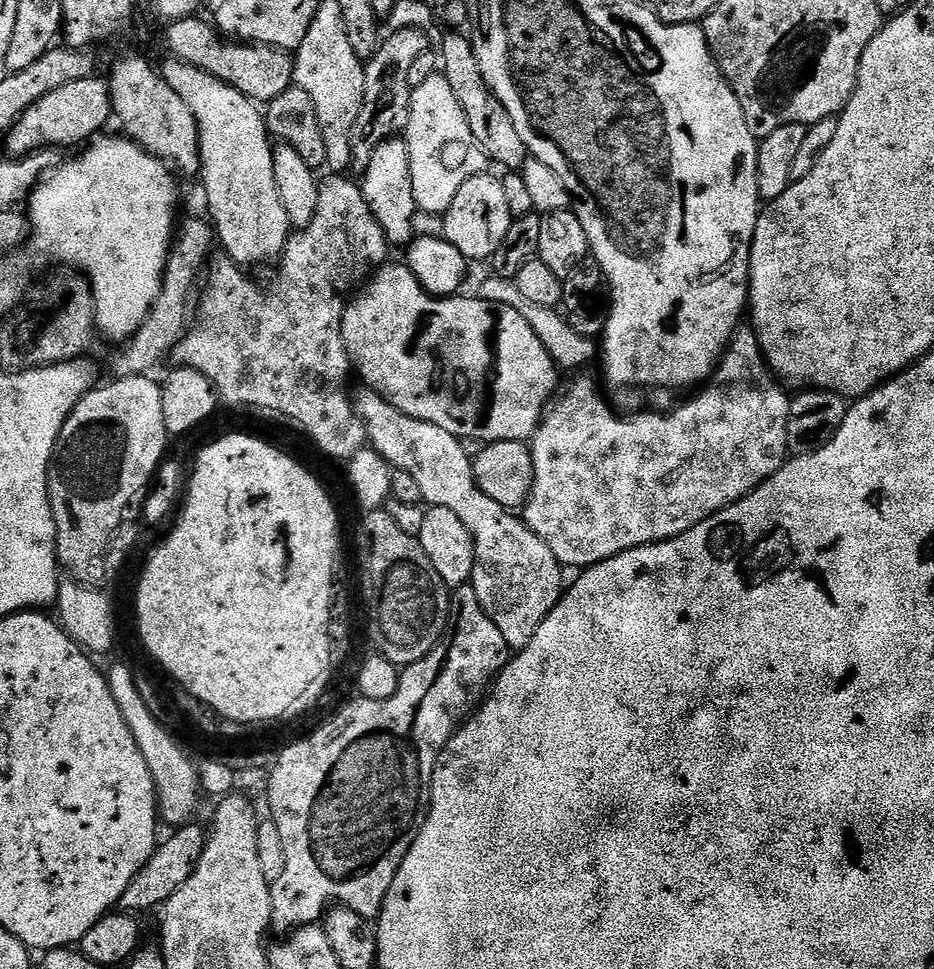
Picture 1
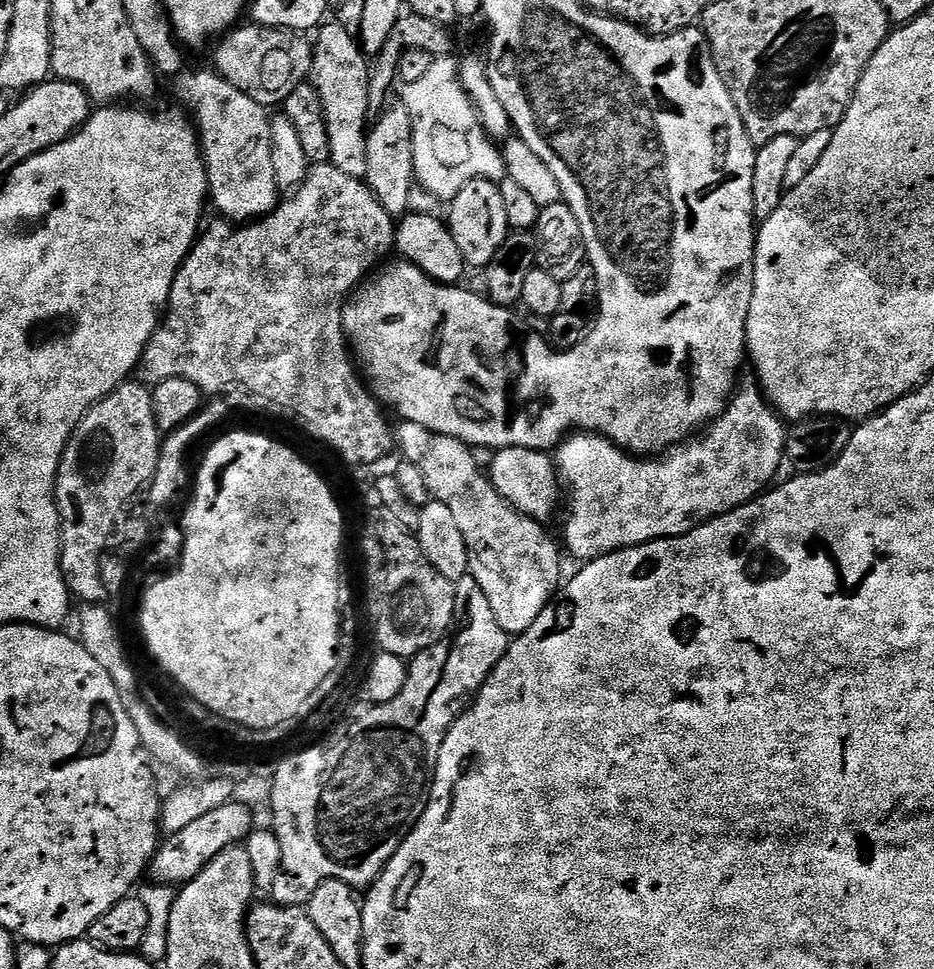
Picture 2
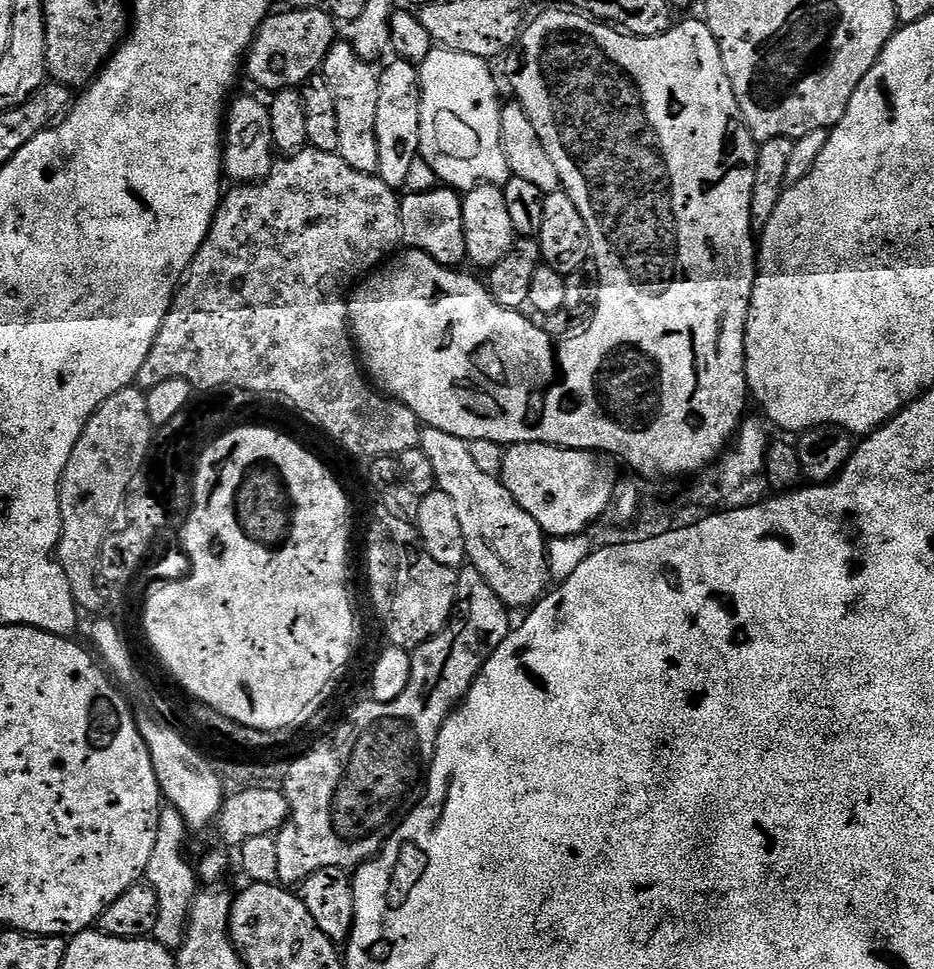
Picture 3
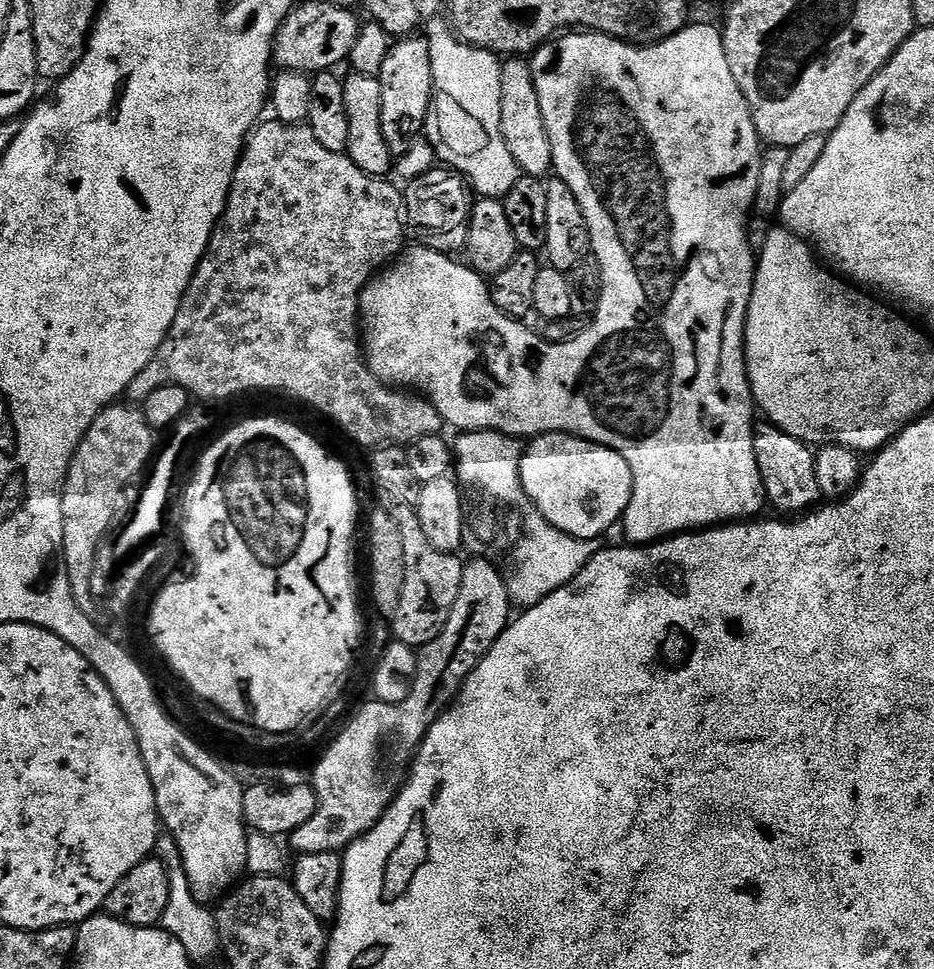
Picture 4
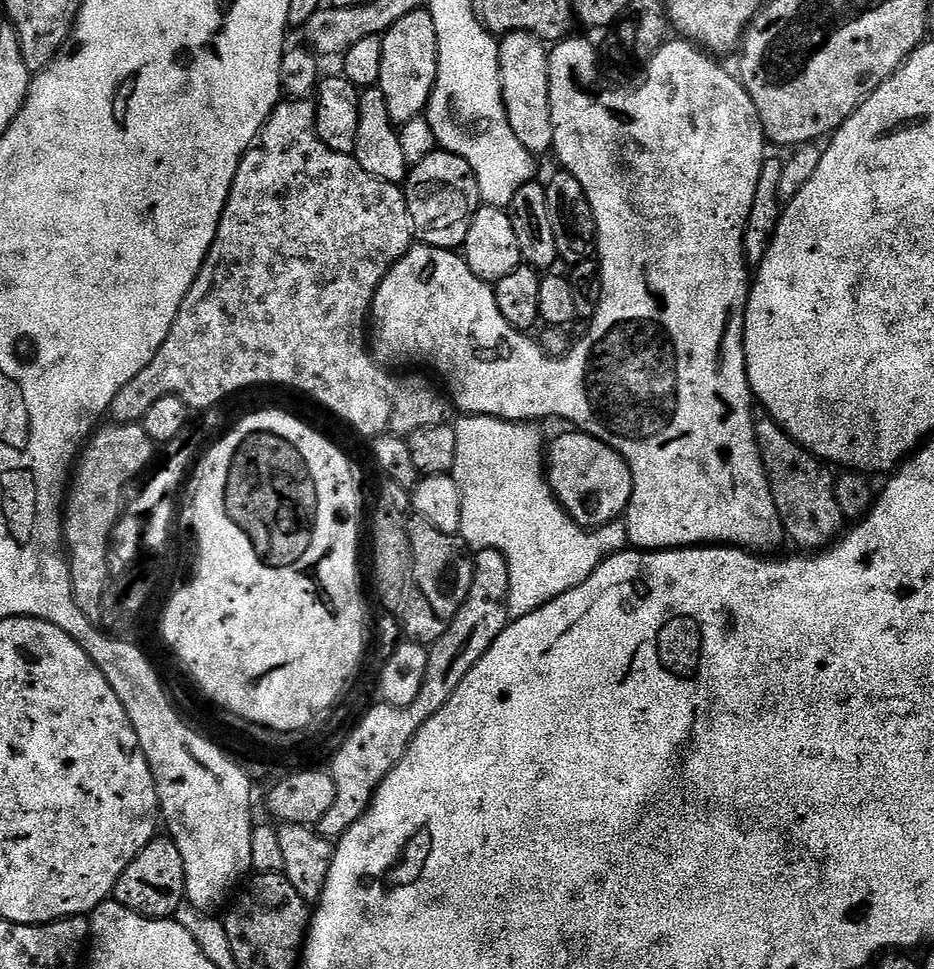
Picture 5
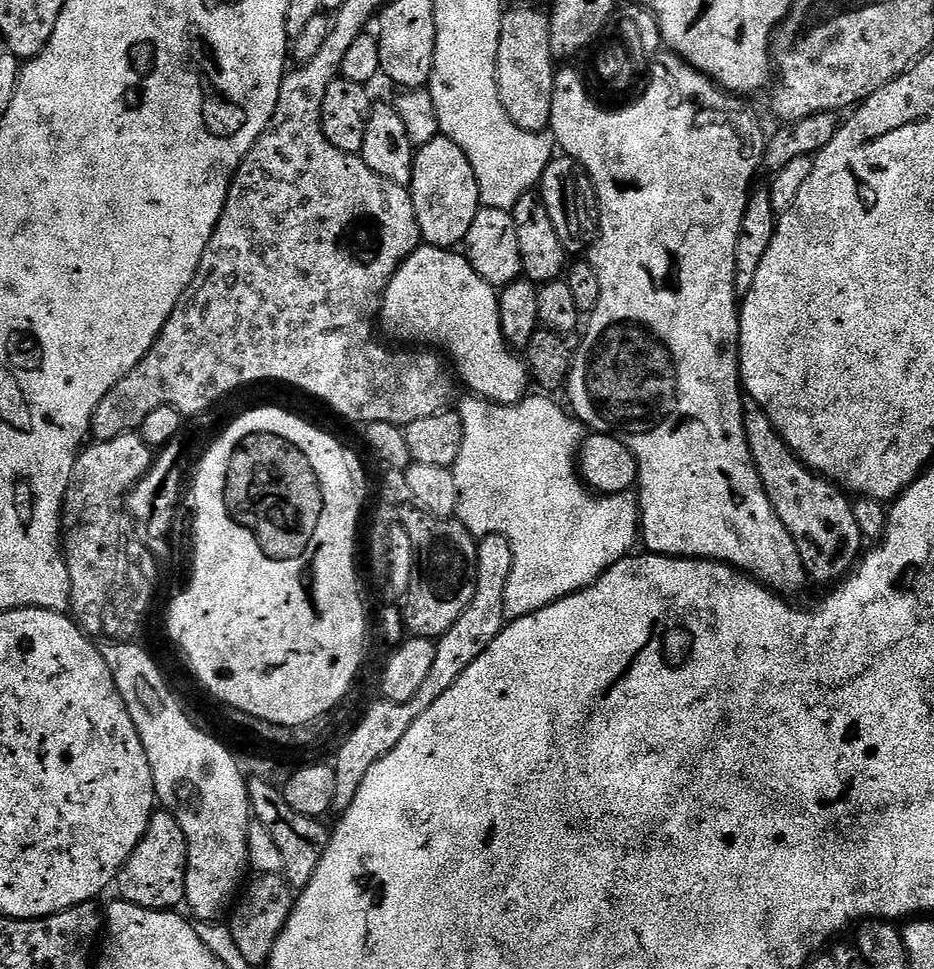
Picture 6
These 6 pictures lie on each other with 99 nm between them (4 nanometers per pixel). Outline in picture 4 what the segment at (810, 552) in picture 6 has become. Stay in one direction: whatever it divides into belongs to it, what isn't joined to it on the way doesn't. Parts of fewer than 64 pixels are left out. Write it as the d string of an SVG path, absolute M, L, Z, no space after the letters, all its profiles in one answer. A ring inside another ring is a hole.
M760 422L753 427L754 458L758 458L758 474L762 474L764 498L769 505L777 508L777 513L788 518L807 514L821 503L816 469L816 452L798 438L790 438L778 426Z

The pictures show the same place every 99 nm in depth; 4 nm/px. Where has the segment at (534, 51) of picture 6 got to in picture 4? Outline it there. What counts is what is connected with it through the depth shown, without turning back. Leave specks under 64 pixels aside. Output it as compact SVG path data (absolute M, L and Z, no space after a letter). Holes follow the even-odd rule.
M524 58L505 59L500 70L500 81L502 138L510 154L514 154L514 162L518 162L523 175L547 177L553 171L550 138L546 134L546 122L542 122L542 106L538 106L538 90L534 90L534 78L529 61Z

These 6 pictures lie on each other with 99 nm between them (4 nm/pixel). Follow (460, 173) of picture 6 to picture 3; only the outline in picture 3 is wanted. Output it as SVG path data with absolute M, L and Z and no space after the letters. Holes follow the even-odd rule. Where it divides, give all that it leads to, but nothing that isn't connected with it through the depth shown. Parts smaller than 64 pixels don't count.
M437 186L429 192L408 192L400 200L400 234L409 249L424 252L434 262L445 266L465 263L466 234L464 233L464 205L461 197L451 192L451 187Z

